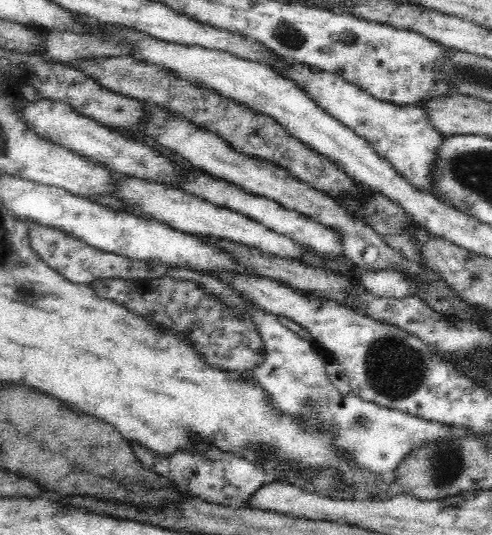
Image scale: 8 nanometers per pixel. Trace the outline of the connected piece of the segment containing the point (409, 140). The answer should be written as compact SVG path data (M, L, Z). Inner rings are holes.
M274 56L274 60L270 61L269 65L279 75L283 75L301 87L323 111L370 142L375 152L381 158L387 159L393 165L393 169L409 181L409 184L433 195L430 173L434 172L435 154L447 136L430 126L424 108L417 104L396 105L379 100L337 73L317 70L305 63L287 62L279 56Z

